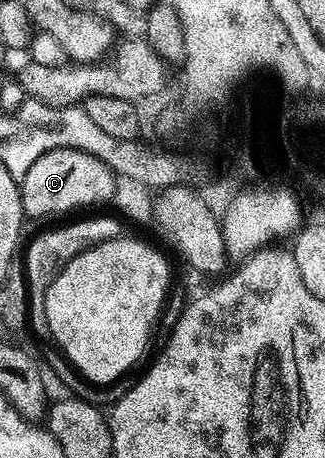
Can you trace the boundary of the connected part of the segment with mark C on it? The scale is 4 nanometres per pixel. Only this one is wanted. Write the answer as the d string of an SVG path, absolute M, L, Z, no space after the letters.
M55 149L47 151L32 163L24 178L19 181L21 187L21 212L26 218L49 217L52 213L69 213L72 209L85 209L88 205L101 205L112 202L115 174L95 155L81 150Z

